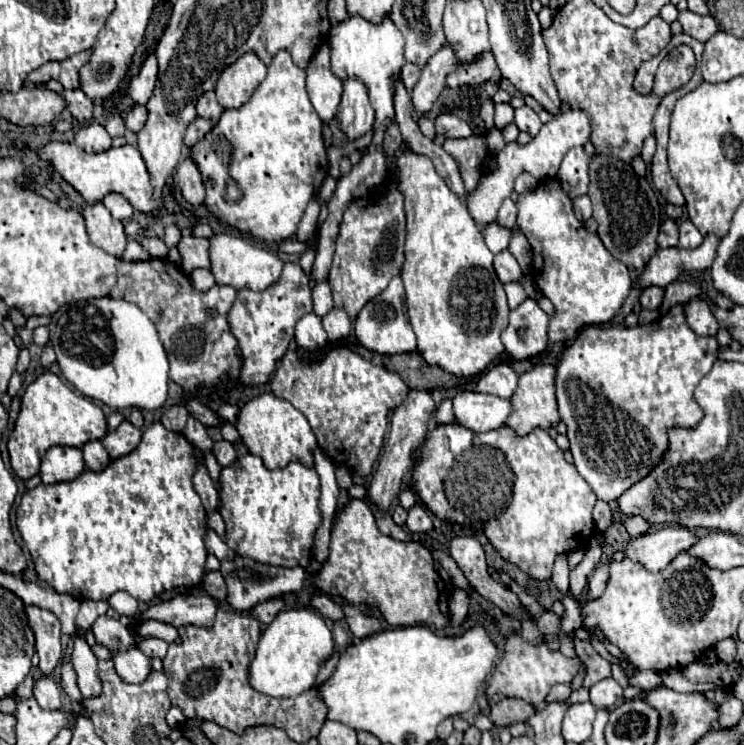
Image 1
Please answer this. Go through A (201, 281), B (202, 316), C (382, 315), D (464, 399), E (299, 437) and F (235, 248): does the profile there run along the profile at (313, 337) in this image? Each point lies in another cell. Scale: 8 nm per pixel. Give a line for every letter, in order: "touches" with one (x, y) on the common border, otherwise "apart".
A: apart
B: apart
C: apart
D: apart
E: apart
F: apart

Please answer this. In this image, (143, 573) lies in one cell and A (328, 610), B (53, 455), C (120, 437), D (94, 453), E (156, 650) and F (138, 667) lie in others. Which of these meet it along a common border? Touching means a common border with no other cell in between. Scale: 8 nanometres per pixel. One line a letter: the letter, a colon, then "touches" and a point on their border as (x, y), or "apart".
A: apart
B: touches (63, 481)
C: touches (131, 451)
D: touches (99, 470)
E: apart
F: apart

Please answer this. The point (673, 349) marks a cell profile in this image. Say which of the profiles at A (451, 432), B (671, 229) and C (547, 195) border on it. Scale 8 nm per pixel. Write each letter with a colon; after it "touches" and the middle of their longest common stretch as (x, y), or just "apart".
A: touches (585, 480)
B: apart
C: touches (582, 328)

